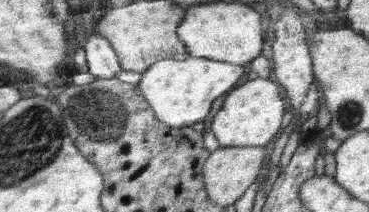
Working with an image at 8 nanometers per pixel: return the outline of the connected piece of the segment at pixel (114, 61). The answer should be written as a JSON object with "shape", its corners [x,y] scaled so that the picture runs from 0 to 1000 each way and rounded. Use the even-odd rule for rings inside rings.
{"shape":[[[255,156],[233,217],[241,340],[266,368],[309,373],[333,335],[328,264],[290,175]]]}

